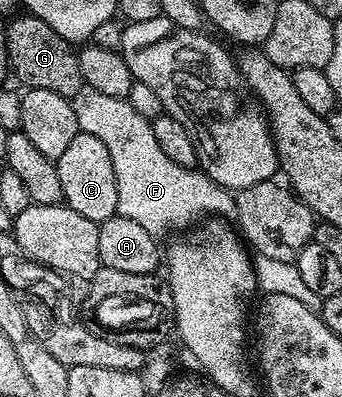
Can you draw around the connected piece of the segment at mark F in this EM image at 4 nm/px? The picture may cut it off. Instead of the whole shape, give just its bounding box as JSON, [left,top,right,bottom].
[71,89,234,237]

